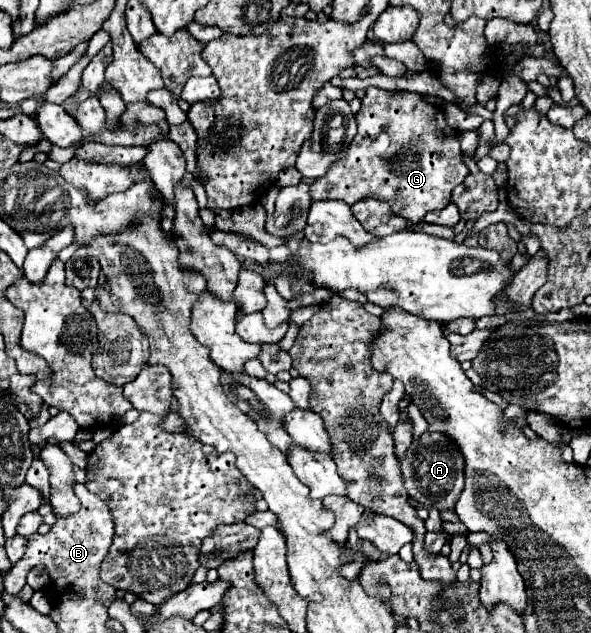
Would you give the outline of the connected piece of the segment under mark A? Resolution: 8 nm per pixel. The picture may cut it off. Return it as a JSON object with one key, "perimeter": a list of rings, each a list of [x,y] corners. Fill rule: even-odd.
{"perimeter":[[[423,432],[419,440],[413,440],[407,448],[407,454],[399,460],[399,468],[403,474],[403,484],[409,494],[409,498],[415,498],[423,506],[443,510],[453,510],[459,494],[465,486],[465,474],[463,474],[463,454],[459,454],[459,446],[451,442],[445,434],[439,432]]]}

